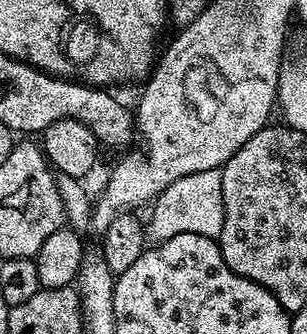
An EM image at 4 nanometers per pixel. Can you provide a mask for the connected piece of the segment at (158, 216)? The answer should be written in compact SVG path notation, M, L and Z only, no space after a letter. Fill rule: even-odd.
M208 169L200 173L192 173L188 177L180 177L172 185L168 185L168 189L160 192L158 198L153 200L149 211L150 223L148 219L144 230L155 244L176 237L180 233L196 233L200 237L218 240L224 229L221 170Z

